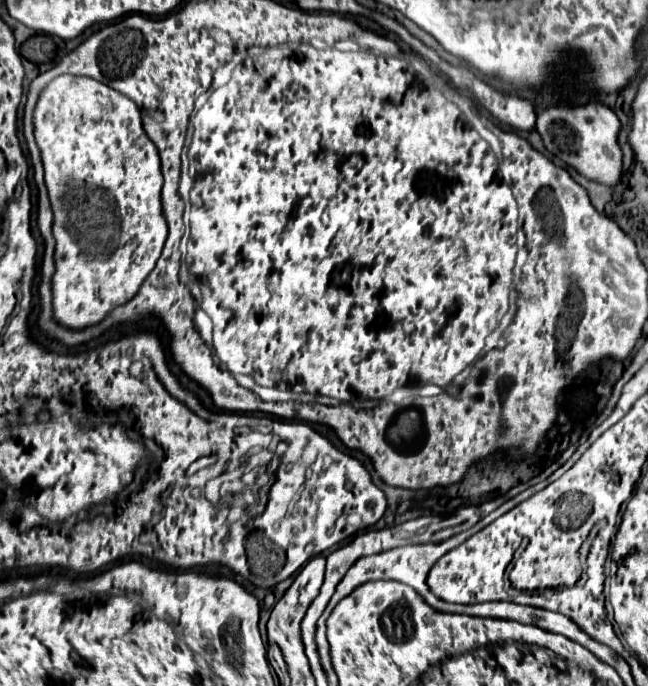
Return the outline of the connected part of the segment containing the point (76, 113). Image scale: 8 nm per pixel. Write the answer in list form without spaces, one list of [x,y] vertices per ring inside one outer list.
[[[61,75],[57,79],[53,79],[41,93],[39,103],[35,107],[35,139],[37,145],[41,149],[43,155],[43,165],[45,165],[45,183],[49,189],[49,199],[53,205],[53,213],[55,213],[55,223],[53,223],[53,231],[55,231],[55,239],[57,239],[57,247],[55,247],[55,279],[53,279],[53,307],[55,307],[55,319],[61,325],[67,325],[71,329],[83,329],[87,325],[95,325],[99,323],[113,307],[123,305],[127,299],[131,299],[143,279],[153,271],[157,259],[161,257],[163,245],[167,241],[167,221],[163,215],[163,203],[161,203],[161,191],[163,191],[163,173],[161,173],[161,159],[159,159],[159,151],[153,145],[153,141],[147,137],[143,123],[141,123],[141,113],[137,109],[137,105],[125,97],[123,93],[111,89],[109,85],[91,79],[91,77],[73,77],[73,75]]]

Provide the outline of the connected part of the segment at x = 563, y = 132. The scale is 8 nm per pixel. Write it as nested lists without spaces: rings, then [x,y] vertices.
[[[589,103],[583,107],[551,107],[539,113],[537,127],[535,127],[547,147],[549,153],[571,165],[577,173],[587,177],[589,181],[615,187],[621,183],[623,175],[623,151],[619,147],[619,133],[621,123],[617,115],[601,105],[601,103]]]

